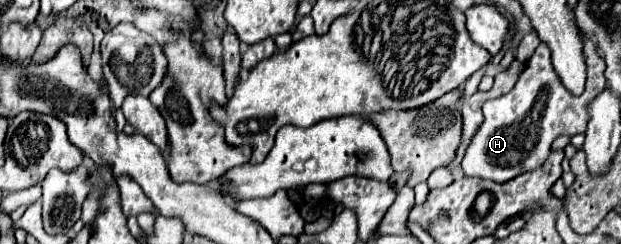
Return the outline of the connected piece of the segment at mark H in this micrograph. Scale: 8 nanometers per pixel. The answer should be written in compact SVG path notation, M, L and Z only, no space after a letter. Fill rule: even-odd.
M580 33L584 43L584 59L586 59L586 89L582 95L572 95L560 83L552 61L550 47L540 43L534 55L528 59L526 69L518 77L518 83L510 93L490 99L484 103L484 121L476 135L472 137L464 157L462 157L462 173L468 177L482 177L496 183L506 183L520 173L532 171L550 157L550 145L560 135L576 135L586 131L588 113L586 103L604 89L604 59L598 55L596 45Z

